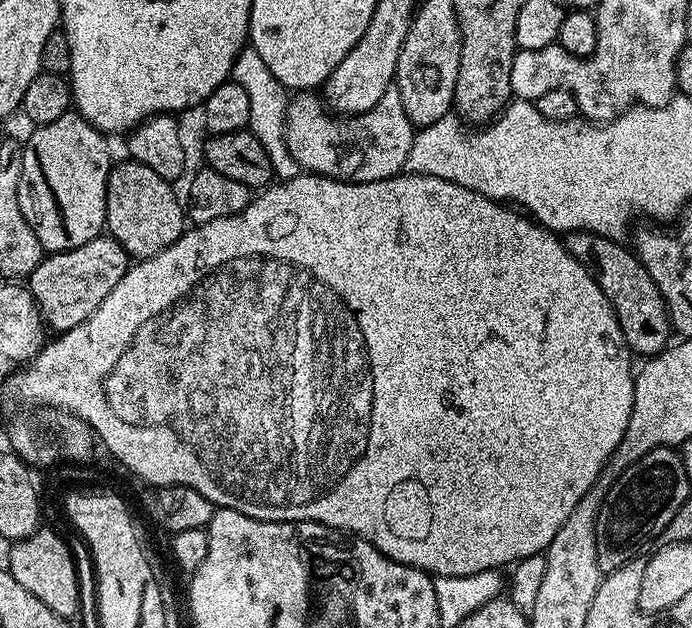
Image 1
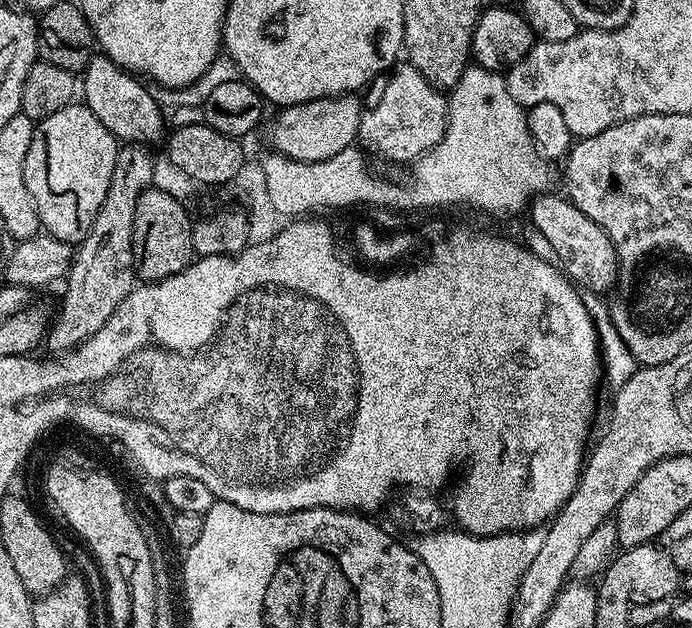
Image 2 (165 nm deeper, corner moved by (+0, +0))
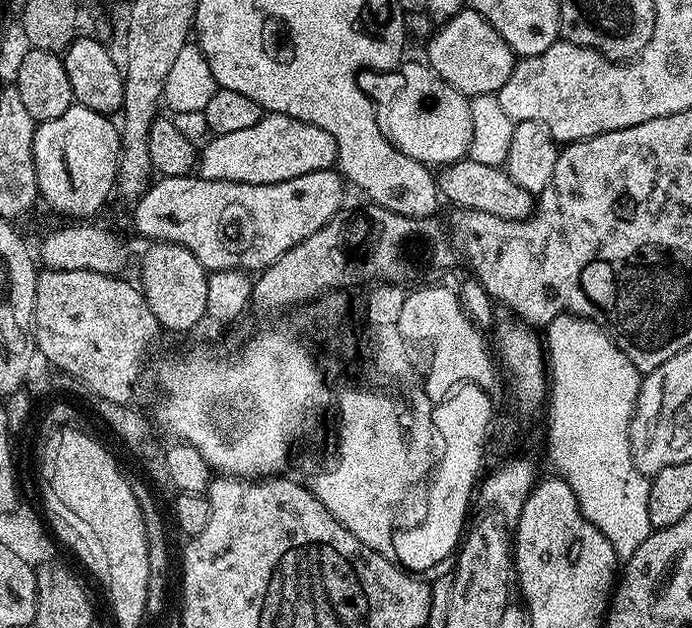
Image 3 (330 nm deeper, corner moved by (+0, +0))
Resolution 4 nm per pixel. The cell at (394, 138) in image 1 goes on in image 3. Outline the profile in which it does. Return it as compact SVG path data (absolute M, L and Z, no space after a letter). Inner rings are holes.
M405 63L399 69L398 75L404 81L401 82L396 97L376 113L376 124L382 130L382 134L402 154L429 166L447 166L456 163L457 160L465 159L469 155L474 134L474 122L470 118L472 106L469 97L454 90L454 86L450 86L442 78L438 78L438 74L429 68L427 63L407 64Z

